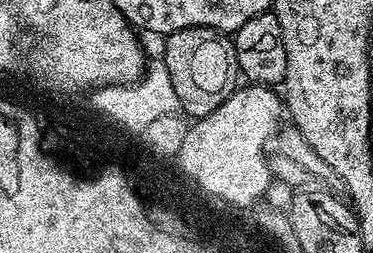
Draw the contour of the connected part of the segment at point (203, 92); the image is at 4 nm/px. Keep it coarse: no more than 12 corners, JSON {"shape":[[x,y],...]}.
{"shape":[[190,26],[161,61],[184,115],[203,118],[237,89],[235,43]]}

